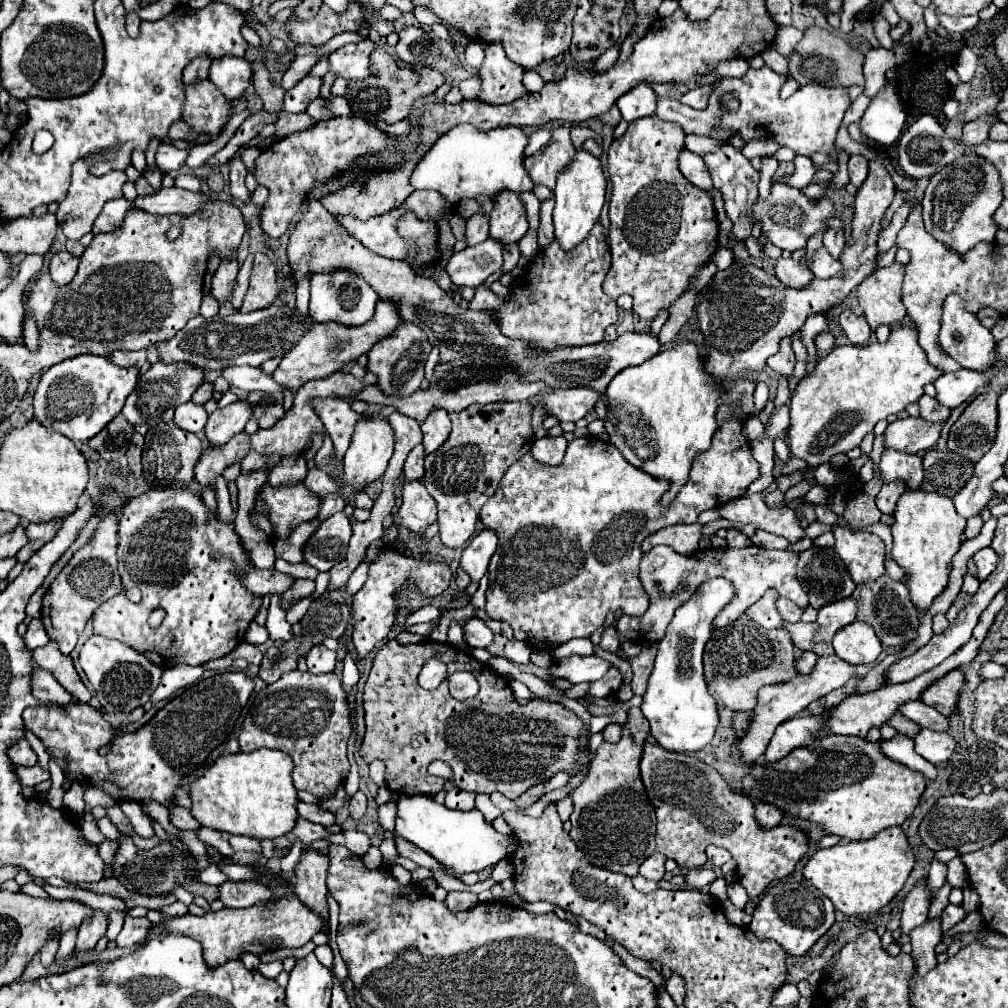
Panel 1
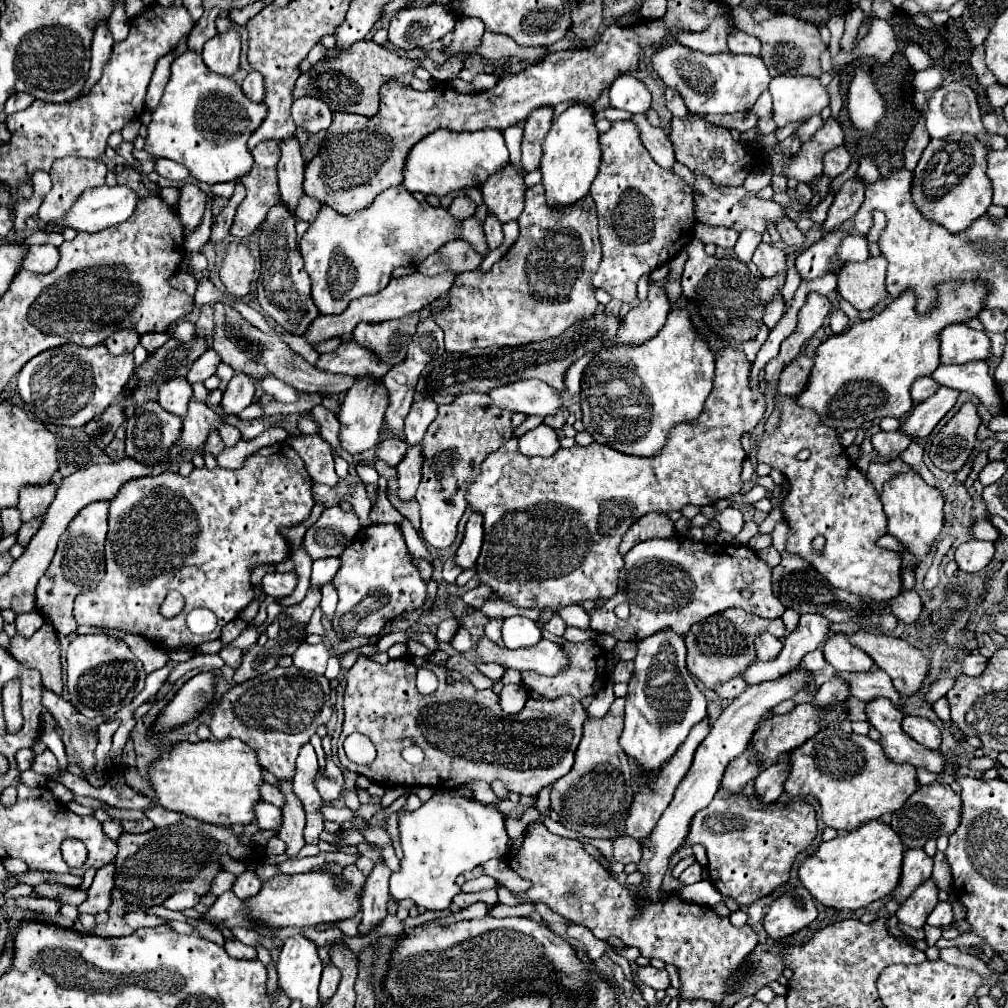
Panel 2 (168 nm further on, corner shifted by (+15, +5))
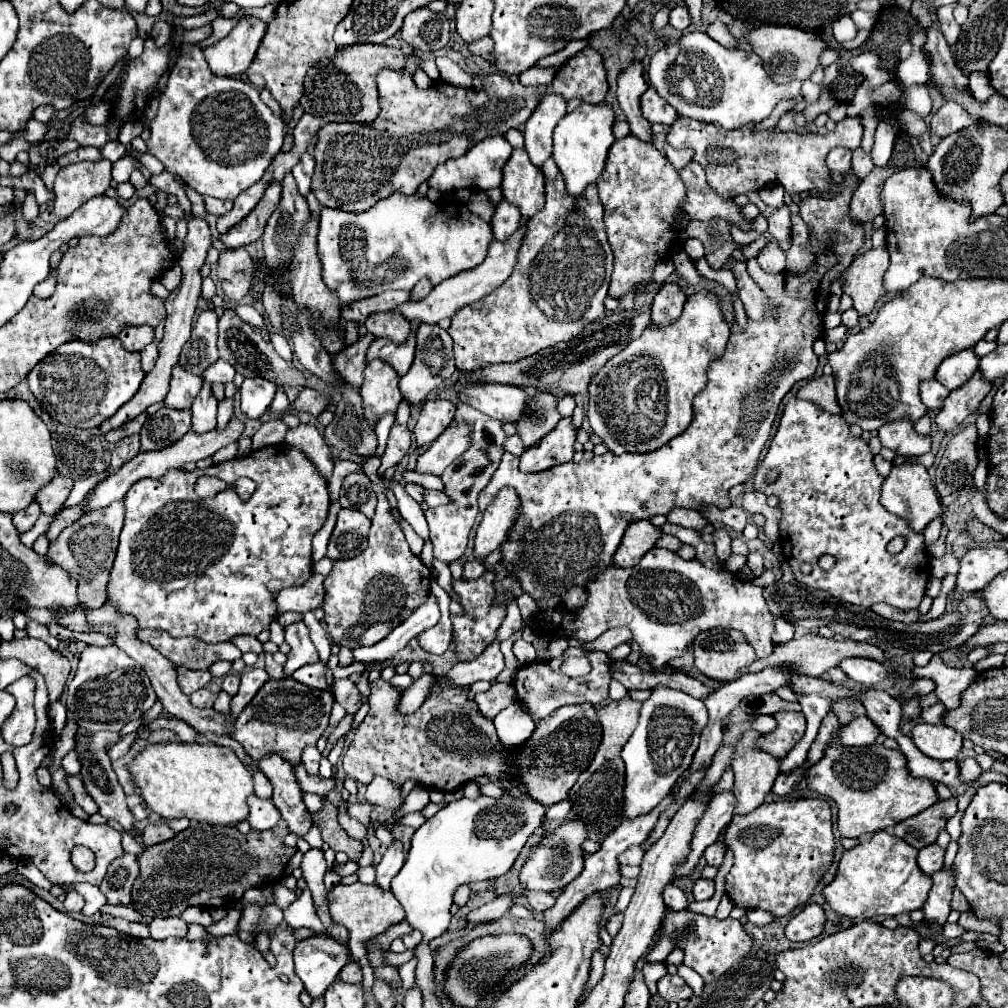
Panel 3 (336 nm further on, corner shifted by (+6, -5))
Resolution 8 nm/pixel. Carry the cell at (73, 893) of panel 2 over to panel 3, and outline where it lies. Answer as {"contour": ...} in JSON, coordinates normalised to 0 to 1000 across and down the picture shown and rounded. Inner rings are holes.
{"contour":[[[105,897],[102,902],[105,906],[113,910],[121,910],[130,915],[144,916],[145,912],[137,906],[130,898],[128,899],[114,899]]]}

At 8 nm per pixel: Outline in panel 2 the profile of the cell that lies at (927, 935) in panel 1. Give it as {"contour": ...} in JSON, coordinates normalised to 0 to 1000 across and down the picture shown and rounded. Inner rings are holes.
{"contour":[[[921,872],[905,886],[905,890],[901,890],[899,896],[893,898],[889,910],[893,916],[899,916],[907,922],[915,922],[919,910],[925,906],[929,896],[931,896],[931,882],[925,876],[925,872]]]}

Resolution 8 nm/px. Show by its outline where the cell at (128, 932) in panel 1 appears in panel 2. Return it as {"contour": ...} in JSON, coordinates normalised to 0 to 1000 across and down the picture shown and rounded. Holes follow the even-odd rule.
{"contour":[[[135,904],[135,906],[125,906],[123,908],[123,916],[127,920],[131,920],[131,922],[139,922],[139,920],[157,920],[157,918],[161,918],[165,914],[155,910],[155,908],[147,908],[147,906]]]}

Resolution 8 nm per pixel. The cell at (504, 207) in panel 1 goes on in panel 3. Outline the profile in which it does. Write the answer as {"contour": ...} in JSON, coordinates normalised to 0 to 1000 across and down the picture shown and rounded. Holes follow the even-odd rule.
{"contour":[[[509,148],[509,154],[499,166],[499,195],[515,203],[517,213],[529,215],[541,201],[539,170],[529,166],[521,148]]]}

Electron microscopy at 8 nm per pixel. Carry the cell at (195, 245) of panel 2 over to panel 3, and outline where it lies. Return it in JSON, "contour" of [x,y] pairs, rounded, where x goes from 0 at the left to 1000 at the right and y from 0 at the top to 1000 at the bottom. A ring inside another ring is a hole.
{"contour":[[[184,184],[184,193],[186,193],[186,195],[188,195],[188,199],[189,199],[189,209],[203,211],[203,205],[201,205],[201,195],[199,195],[195,189],[191,189],[189,186],[186,186],[186,184]]]}

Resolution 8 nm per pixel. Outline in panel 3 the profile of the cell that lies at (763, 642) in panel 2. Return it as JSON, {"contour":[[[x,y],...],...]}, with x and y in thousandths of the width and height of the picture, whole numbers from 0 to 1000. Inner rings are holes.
{"contour":[[[648,545],[648,547],[642,547],[636,553],[636,557],[628,563],[612,563],[612,561],[604,563],[604,566],[596,568],[596,574],[592,574],[592,578],[586,578],[580,584],[582,584],[582,598],[574,604],[549,602],[549,604],[535,606],[531,616],[533,626],[545,634],[561,632],[561,634],[572,634],[574,638],[584,638],[584,636],[590,636],[594,630],[598,630],[604,622],[622,620],[636,642],[638,654],[642,654],[644,650],[648,652],[648,656],[644,658],[650,664],[656,664],[666,654],[676,652],[695,626],[703,626],[709,622],[735,626],[739,630],[739,636],[751,646],[751,652],[761,652],[767,648],[765,628],[767,628],[769,612],[761,604],[761,598],[757,594],[757,582],[749,580],[749,576],[735,576],[729,568],[723,568],[719,564],[709,566],[709,564],[697,563],[691,555],[680,557],[668,547]]]}

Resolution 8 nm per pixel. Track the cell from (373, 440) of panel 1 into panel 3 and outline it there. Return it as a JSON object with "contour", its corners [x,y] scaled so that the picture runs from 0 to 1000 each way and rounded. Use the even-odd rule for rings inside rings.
{"contour":[[[378,356],[364,360],[362,376],[358,382],[358,394],[366,420],[372,420],[382,410],[392,410],[400,392],[396,388],[396,372],[390,364]]]}

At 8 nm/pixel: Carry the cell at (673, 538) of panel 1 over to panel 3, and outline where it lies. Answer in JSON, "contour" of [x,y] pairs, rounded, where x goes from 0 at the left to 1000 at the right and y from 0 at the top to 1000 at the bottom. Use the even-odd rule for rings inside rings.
{"contour":[[[632,517],[626,519],[620,525],[620,531],[616,535],[616,543],[612,545],[612,551],[608,551],[608,559],[614,563],[628,563],[634,559],[634,555],[650,541],[650,537],[656,533],[656,527],[644,519],[644,517]]]}

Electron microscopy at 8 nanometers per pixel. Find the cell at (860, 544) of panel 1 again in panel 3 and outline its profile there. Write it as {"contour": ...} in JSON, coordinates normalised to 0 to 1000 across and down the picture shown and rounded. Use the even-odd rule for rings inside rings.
{"contour":[[[785,394],[781,398],[771,430],[765,438],[765,443],[747,473],[749,487],[773,493],[773,505],[777,509],[773,517],[773,533],[775,533],[773,539],[793,578],[799,578],[801,582],[807,584],[822,586],[826,592],[854,602],[864,602],[866,598],[876,596],[896,606],[910,604],[918,590],[920,576],[924,572],[924,555],[916,539],[916,529],[908,529],[902,521],[898,521],[894,513],[888,513],[872,499],[874,481],[876,473],[870,469],[866,461],[866,451],[862,447],[862,441],[854,434],[844,432],[838,416],[834,416],[834,412],[824,412],[818,406],[811,404],[809,400],[791,394]],[[765,463],[771,463],[775,469],[769,479],[759,477],[759,471]],[[890,531],[896,531],[900,535],[900,541],[892,551],[884,551],[880,549],[878,543]],[[816,551],[828,553],[826,564],[822,566],[813,564],[813,553]],[[795,559],[805,559],[807,568],[797,570],[793,566]]]}

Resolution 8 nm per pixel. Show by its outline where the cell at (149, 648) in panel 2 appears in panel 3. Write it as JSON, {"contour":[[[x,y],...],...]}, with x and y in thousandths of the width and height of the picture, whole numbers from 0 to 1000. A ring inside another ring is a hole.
{"contour":[[[114,497],[100,507],[86,507],[70,523],[61,527],[59,535],[49,541],[47,553],[78,576],[78,594],[90,604],[98,604],[106,594],[106,576],[112,563],[118,529],[122,525],[122,511],[122,497]]]}

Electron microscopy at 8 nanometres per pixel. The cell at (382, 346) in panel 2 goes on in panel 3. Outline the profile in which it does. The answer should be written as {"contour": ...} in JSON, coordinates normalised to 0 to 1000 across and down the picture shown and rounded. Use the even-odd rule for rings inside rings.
{"contour":[[[376,309],[368,311],[362,318],[362,324],[372,334],[386,334],[392,340],[400,340],[406,334],[406,318],[400,316],[400,313],[394,313],[394,309]]]}

